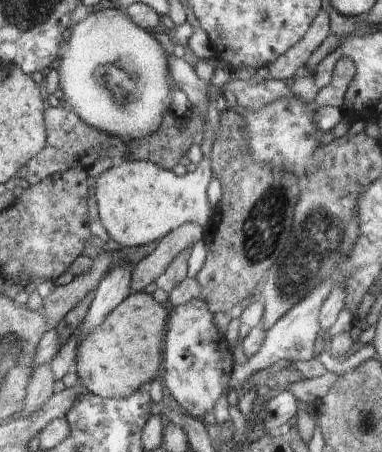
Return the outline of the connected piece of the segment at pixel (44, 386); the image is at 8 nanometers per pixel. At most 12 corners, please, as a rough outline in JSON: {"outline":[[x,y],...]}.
{"outline":[[53,372],[31,373],[23,416],[37,413],[53,395]]}

